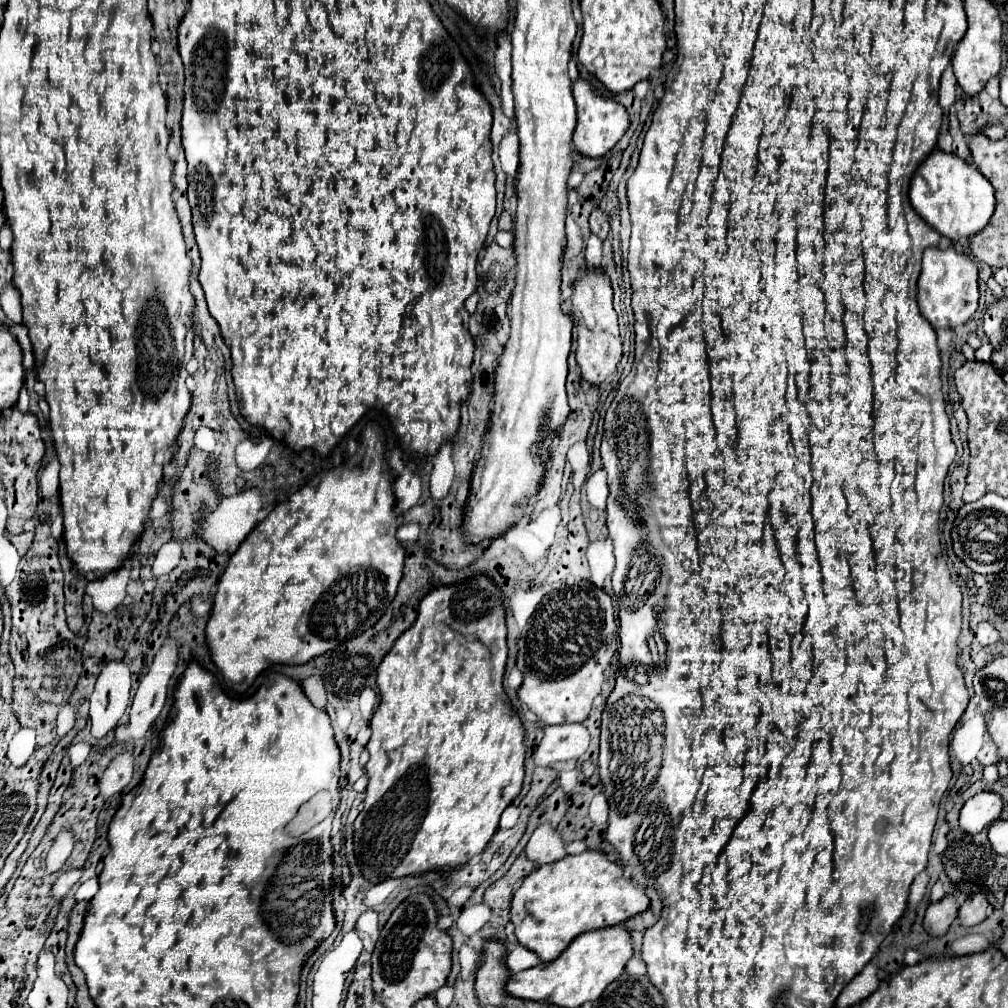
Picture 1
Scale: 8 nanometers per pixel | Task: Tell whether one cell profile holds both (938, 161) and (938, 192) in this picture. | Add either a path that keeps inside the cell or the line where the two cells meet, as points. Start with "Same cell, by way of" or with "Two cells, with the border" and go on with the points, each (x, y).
Same cell, by way of (946, 190)

